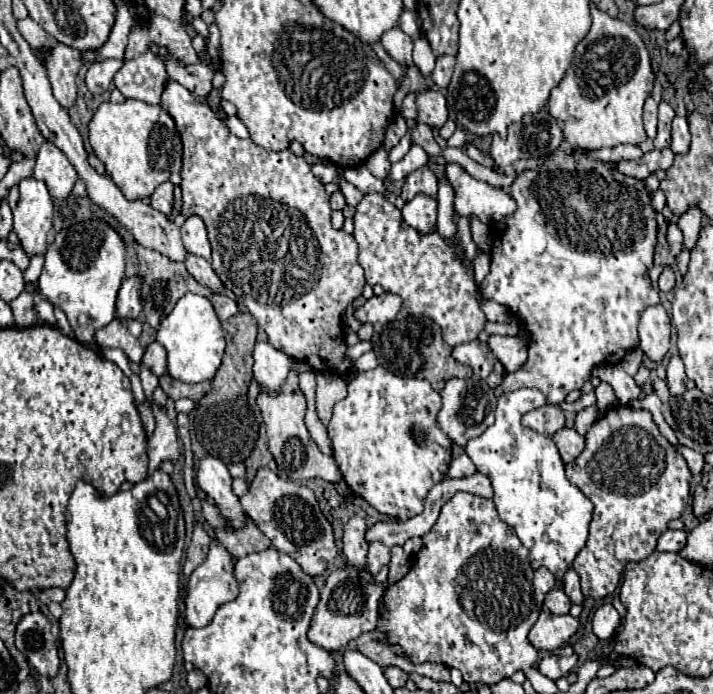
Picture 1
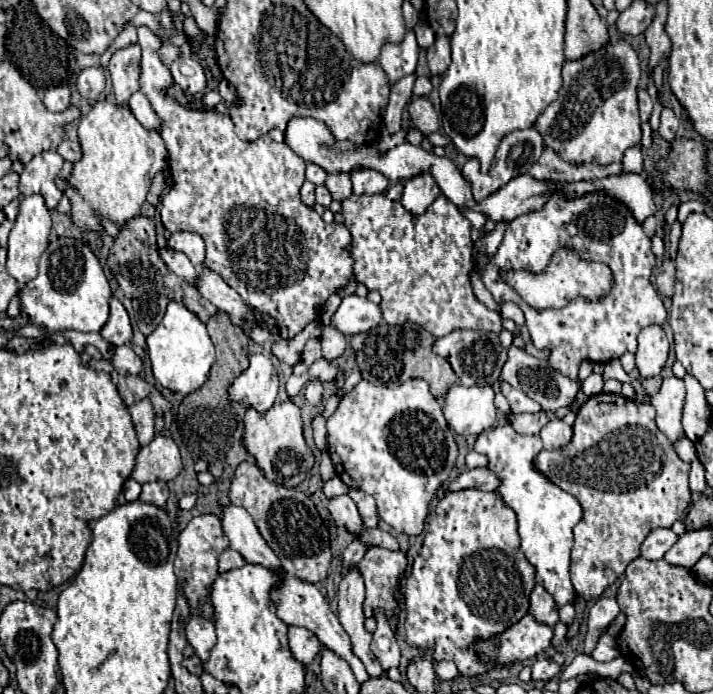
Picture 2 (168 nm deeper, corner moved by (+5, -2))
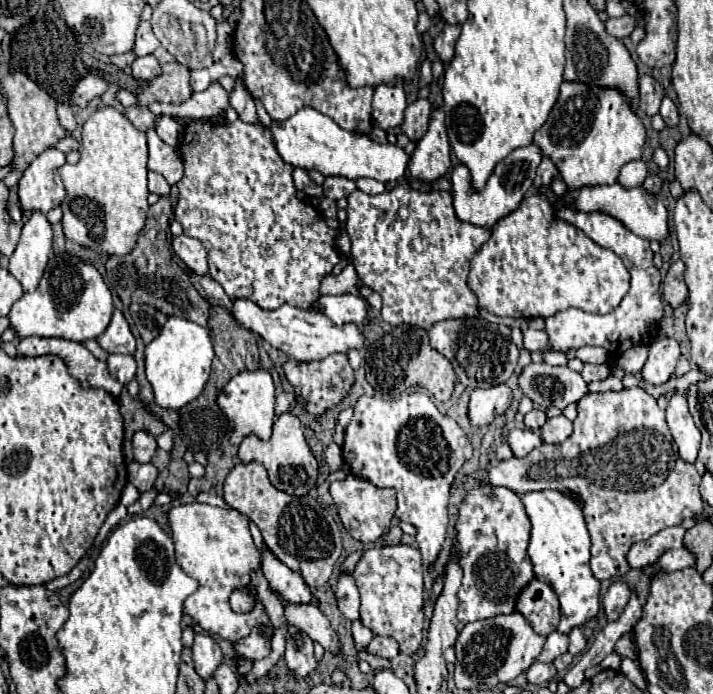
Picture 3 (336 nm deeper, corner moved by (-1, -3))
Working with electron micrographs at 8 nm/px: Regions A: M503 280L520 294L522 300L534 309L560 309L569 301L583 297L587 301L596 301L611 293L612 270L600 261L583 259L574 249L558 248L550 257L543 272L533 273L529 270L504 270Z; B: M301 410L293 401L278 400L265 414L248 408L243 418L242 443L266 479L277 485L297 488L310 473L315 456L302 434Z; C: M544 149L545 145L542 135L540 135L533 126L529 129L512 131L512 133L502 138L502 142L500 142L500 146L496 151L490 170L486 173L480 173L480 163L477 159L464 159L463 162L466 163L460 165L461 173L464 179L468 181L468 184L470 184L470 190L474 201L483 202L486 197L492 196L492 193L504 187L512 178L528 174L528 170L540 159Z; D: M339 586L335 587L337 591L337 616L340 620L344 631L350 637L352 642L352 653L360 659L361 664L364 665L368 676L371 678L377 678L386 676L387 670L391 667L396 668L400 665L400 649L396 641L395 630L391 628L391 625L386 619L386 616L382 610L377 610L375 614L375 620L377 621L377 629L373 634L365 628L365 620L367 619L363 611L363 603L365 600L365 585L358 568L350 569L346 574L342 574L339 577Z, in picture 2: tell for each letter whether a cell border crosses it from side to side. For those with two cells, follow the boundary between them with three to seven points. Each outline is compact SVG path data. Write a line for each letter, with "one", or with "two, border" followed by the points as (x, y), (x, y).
A: one
B: one
C: one
D: two, border (372, 634), (369, 643), (370, 651), (386, 670)

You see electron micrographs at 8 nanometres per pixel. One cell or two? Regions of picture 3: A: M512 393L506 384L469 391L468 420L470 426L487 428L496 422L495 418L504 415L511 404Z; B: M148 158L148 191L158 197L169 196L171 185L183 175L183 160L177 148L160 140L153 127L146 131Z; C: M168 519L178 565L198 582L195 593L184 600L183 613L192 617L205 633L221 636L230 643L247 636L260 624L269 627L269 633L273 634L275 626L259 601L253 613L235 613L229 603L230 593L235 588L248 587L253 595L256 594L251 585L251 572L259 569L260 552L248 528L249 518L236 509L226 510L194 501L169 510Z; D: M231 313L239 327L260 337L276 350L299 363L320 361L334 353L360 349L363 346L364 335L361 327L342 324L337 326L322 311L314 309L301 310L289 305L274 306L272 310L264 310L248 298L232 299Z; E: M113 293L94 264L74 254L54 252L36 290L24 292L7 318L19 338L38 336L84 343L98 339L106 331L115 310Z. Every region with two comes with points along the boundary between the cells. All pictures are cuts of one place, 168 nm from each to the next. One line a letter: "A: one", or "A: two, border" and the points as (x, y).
A: one
B: two, border (149, 171), (157, 171), (170, 185)
C: one
D: one
E: one

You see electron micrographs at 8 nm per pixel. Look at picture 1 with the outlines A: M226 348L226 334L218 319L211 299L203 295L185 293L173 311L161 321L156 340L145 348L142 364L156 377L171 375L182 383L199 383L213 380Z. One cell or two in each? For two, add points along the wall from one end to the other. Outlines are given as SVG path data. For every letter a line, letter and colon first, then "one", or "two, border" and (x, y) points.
A: two, border (156, 339), (165, 350), (168, 373)

